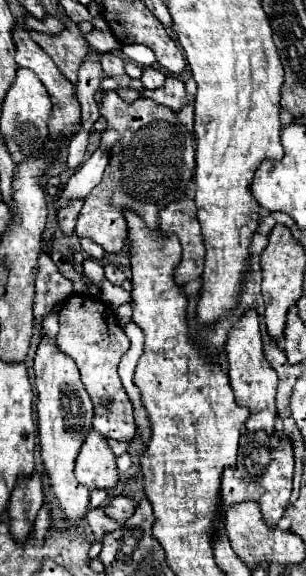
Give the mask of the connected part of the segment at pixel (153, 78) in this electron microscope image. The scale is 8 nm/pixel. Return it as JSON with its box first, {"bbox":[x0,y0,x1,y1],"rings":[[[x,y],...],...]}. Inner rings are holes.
{"bbox":[141,67,165,89],"rings":[[[147,67],[143,69],[143,77],[141,77],[141,83],[145,89],[161,89],[165,81],[165,73],[155,69],[155,67]]]}

